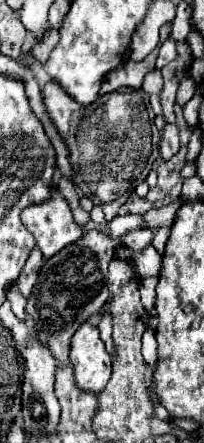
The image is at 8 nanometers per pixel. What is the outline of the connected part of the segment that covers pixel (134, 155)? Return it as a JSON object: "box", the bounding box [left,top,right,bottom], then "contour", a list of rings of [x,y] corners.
{"box":[41,82,159,220],"contour":[[[47,82],[41,94],[47,114],[69,150],[73,184],[83,192],[83,196],[91,198],[95,206],[103,208],[105,220],[113,220],[125,200],[147,178],[153,162],[159,156],[159,130],[153,122],[153,110],[149,102],[145,102],[147,96],[133,94],[133,88],[115,90],[111,94],[99,96],[93,104],[85,106],[85,118],[81,118],[79,126],[77,118],[73,118],[73,112],[83,110],[83,106],[77,104],[61,88],[61,84]]]}

